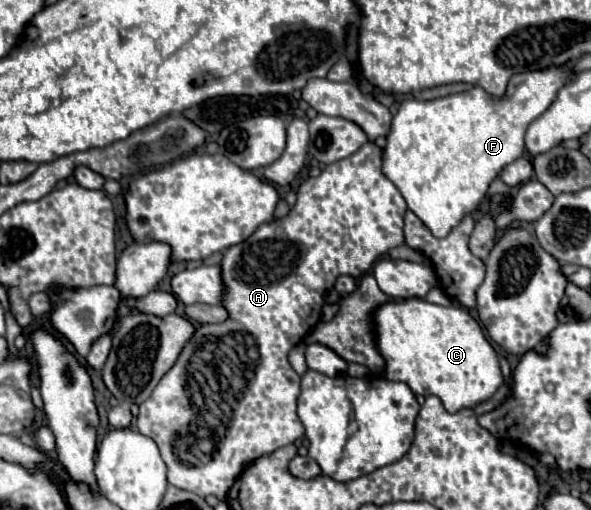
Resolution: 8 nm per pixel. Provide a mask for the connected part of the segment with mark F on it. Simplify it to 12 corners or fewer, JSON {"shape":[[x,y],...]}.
{"shape":[[571,76],[403,100],[383,174],[445,238]]}

